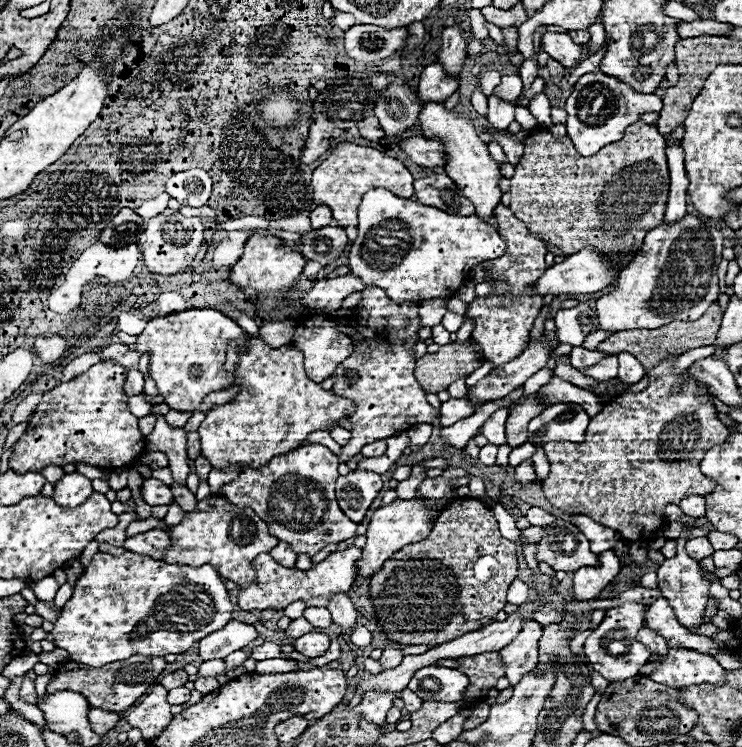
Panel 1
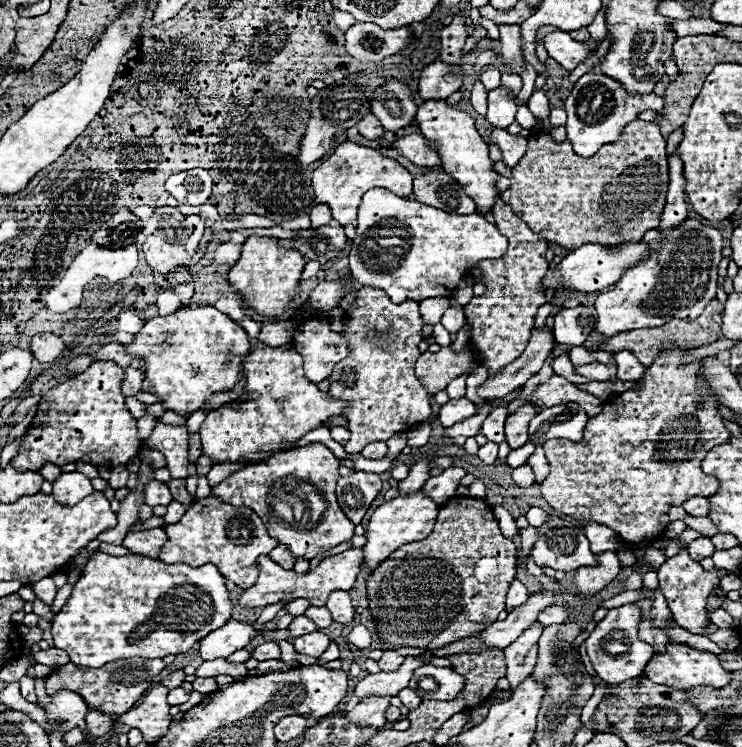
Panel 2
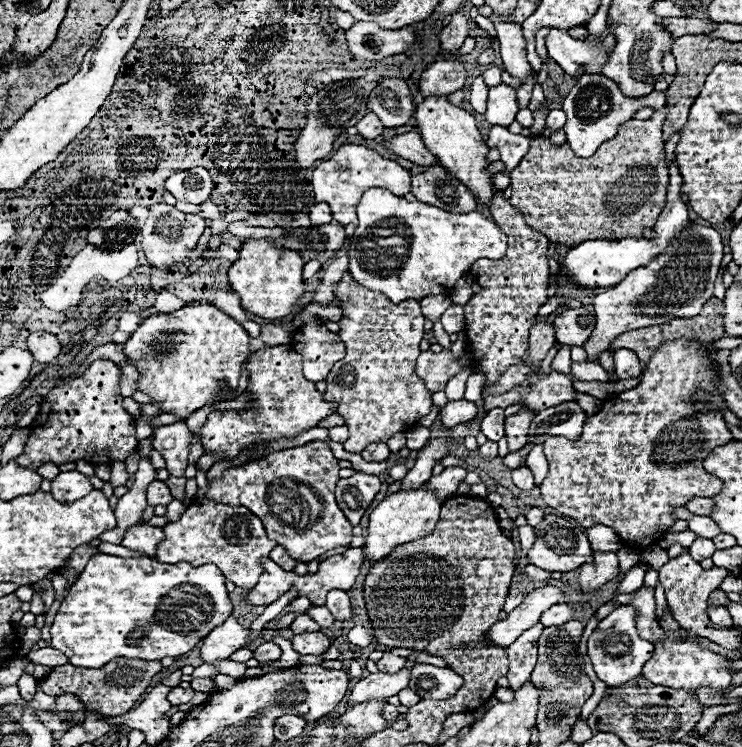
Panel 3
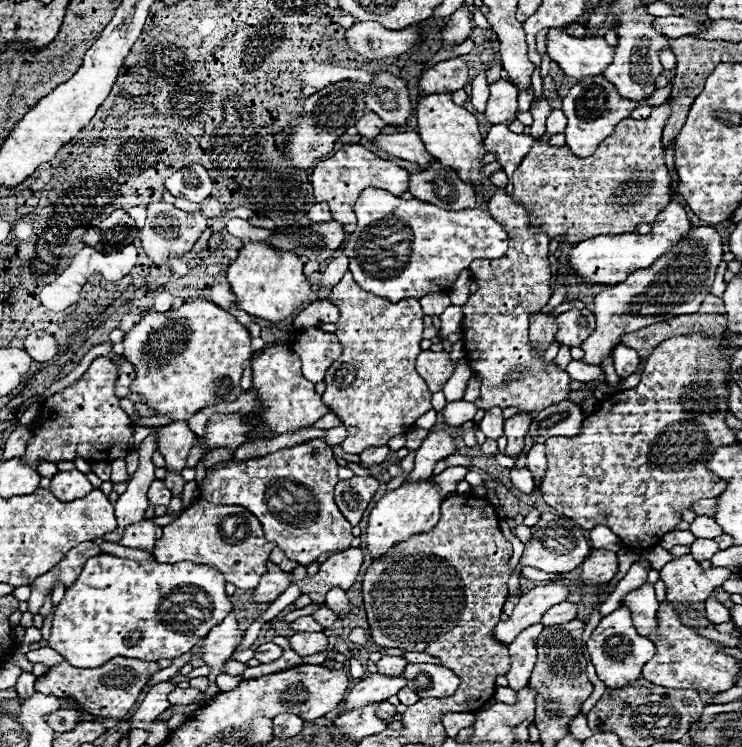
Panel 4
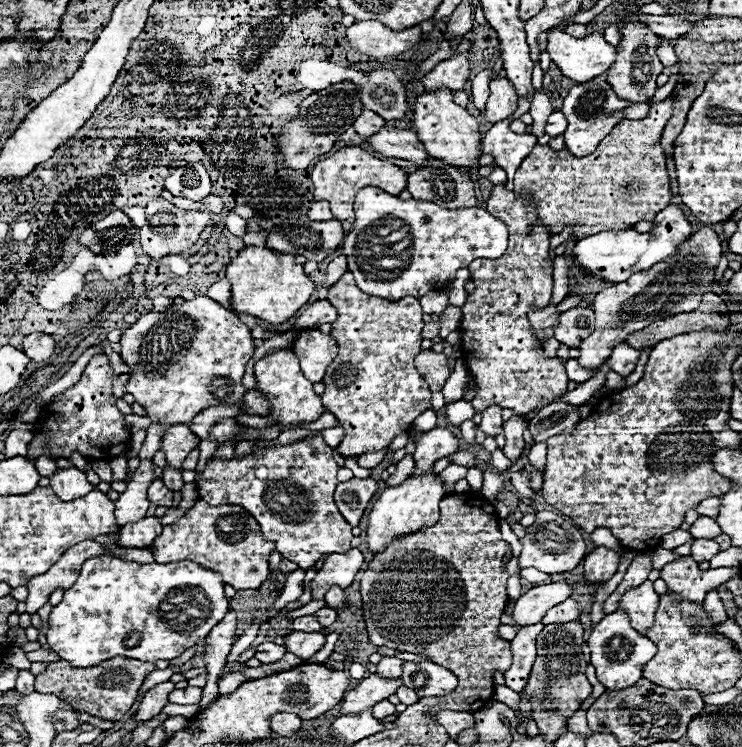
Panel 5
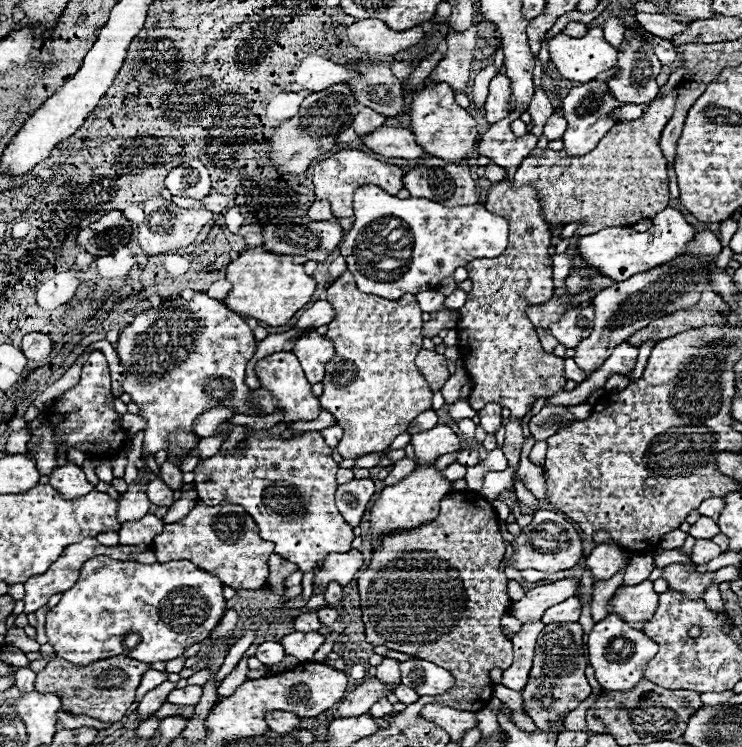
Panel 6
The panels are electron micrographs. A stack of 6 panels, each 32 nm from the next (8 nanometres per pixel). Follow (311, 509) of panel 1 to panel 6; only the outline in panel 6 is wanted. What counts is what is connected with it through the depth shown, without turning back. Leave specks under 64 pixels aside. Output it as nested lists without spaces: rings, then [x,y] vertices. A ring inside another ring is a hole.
[[[248,428],[246,434],[244,450],[234,448],[232,454],[218,450],[196,466],[194,486],[200,500],[206,506],[222,502],[244,506],[258,524],[260,538],[274,542],[274,552],[298,564],[302,574],[322,568],[330,552],[348,552],[354,540],[352,526],[346,524],[334,504],[338,464],[332,460],[332,448],[324,444],[320,432],[310,430],[288,440],[270,436],[266,430]]]

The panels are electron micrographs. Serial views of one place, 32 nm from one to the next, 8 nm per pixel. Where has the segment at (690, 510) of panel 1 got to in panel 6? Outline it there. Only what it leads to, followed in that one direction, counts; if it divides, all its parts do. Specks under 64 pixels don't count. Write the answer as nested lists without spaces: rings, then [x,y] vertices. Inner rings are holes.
[[[710,498],[710,500],[704,500],[704,502],[698,506],[698,512],[700,512],[702,516],[708,516],[708,518],[712,518],[712,520],[718,520],[722,508],[724,508],[724,500],[714,500],[714,498]]]

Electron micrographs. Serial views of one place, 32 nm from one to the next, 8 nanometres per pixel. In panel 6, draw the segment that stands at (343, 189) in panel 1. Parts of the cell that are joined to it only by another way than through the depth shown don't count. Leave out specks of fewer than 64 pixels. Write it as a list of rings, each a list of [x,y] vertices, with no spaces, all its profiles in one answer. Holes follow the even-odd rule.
[[[340,150],[332,158],[320,160],[314,166],[314,188],[316,188],[316,200],[328,200],[332,204],[332,212],[336,218],[352,218],[352,194],[362,184],[378,184],[380,188],[386,188],[386,192],[398,194],[402,188],[402,170],[398,166],[380,162],[376,158],[370,158],[368,154],[360,150]]]

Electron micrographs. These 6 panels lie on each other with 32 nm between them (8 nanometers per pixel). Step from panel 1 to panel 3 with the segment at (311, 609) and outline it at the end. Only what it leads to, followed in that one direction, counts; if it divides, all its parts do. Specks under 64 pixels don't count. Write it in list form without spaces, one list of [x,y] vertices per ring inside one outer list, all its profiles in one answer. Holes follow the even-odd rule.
[[[312,606],[310,612],[308,612],[308,616],[310,616],[314,622],[318,622],[322,628],[330,628],[332,622],[334,622],[334,616],[330,614],[330,610],[328,610],[326,606]]]

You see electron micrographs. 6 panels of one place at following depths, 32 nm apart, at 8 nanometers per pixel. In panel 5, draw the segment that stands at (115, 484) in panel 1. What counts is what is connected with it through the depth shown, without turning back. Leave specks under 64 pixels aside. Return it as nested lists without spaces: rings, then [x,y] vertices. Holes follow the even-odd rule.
[[[118,456],[114,460],[110,460],[110,466],[112,466],[112,476],[114,480],[124,480],[126,478],[126,456]]]

